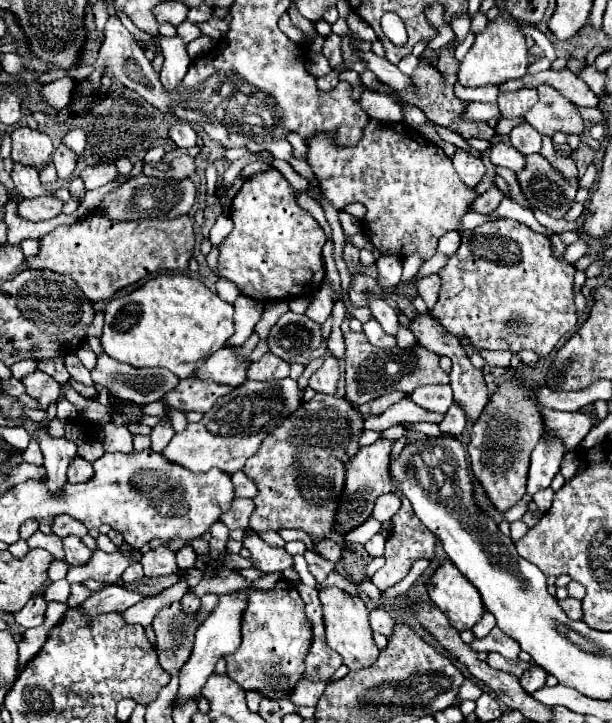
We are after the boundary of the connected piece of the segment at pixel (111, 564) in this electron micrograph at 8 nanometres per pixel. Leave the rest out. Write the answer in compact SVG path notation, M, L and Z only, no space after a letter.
M134 549L132 553L124 555L120 551L116 553L104 553L104 551L94 551L92 559L84 567L70 567L66 581L68 583L84 583L86 579L96 579L104 585L114 585L126 571L126 567L134 561L140 561L142 553Z

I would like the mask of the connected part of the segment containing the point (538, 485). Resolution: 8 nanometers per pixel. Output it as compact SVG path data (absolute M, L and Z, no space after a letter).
M546 433L540 437L538 445L532 451L530 473L528 473L528 493L534 495L540 489L550 487L554 475L560 471L560 463L566 449L558 439L548 439Z

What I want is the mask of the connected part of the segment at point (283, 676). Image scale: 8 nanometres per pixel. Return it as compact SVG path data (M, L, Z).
M278 581L272 591L256 591L256 589L246 591L248 591L248 607L242 619L242 643L232 655L224 657L228 663L226 673L244 691L258 691L262 693L262 697L268 699L286 699L304 675L304 655L312 645L312 623L308 623L308 617L304 615L304 601L300 599L298 589L292 581Z

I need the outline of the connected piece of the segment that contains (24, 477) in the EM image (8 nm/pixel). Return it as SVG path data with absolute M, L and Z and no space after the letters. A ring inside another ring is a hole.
M22 463L22 465L18 465L18 467L14 467L12 469L12 473L10 473L10 481L12 483L22 483L22 481L28 481L28 479L44 479L46 477L46 471L44 471L44 467L40 465L30 465L30 463Z

